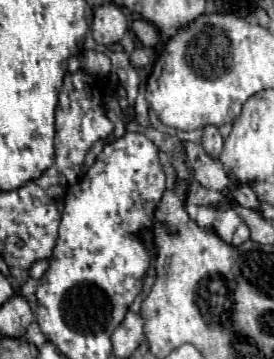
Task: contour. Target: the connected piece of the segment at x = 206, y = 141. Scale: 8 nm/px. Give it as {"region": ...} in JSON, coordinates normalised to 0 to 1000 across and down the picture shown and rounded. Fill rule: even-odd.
{"region":[[[759,348],[745,359],[745,376],[737,376],[737,409],[752,415],[752,426],[774,437],[774,443],[796,443],[803,421],[810,421],[810,376],[796,365],[796,354],[781,348]]]}

